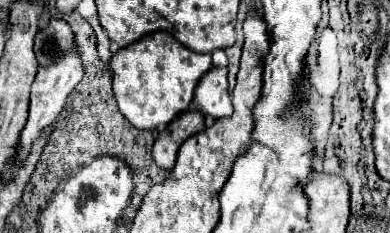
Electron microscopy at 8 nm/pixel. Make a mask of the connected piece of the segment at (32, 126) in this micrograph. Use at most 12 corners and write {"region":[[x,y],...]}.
{"region":[[76,47],[56,63],[38,67],[18,161],[46,125],[58,119],[82,81]]}

